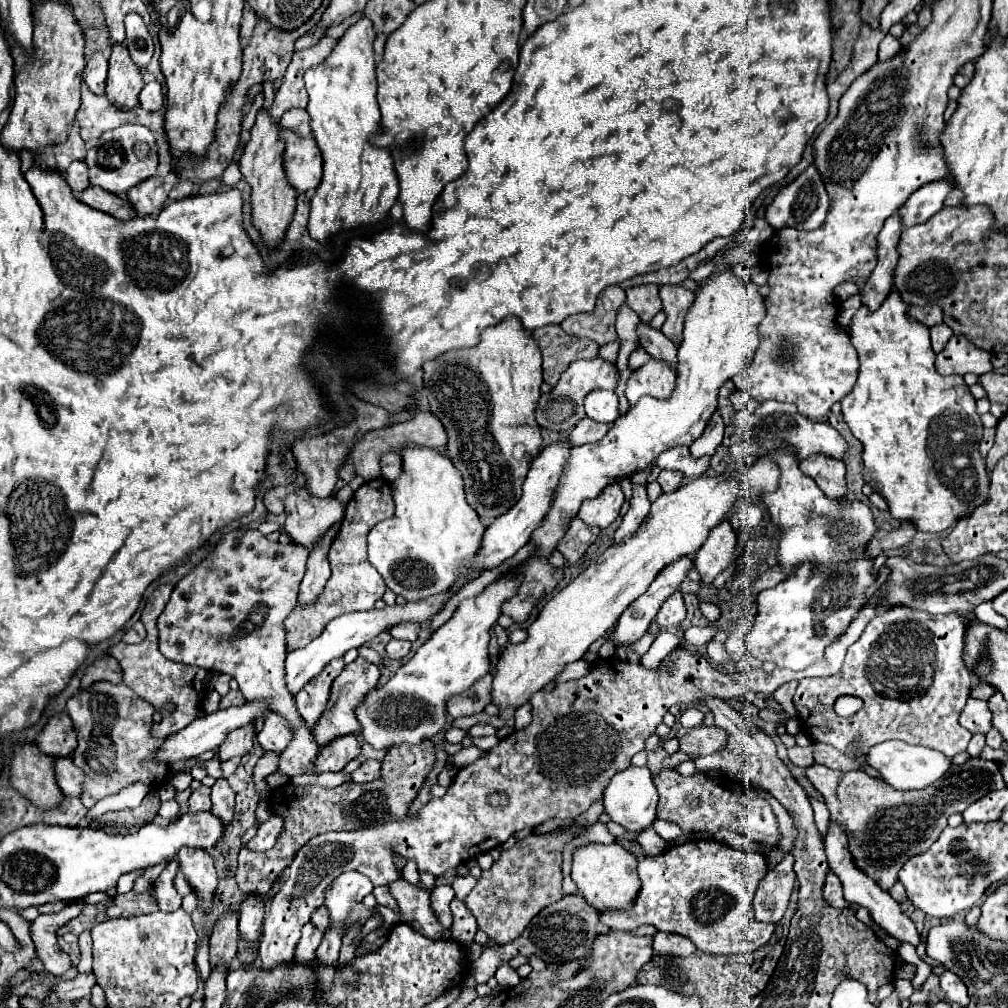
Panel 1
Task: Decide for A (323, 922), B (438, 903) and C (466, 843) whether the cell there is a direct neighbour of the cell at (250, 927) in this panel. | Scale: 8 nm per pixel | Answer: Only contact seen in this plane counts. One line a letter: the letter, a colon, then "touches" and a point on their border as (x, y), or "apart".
A: apart
B: apart
C: touches (262, 924)

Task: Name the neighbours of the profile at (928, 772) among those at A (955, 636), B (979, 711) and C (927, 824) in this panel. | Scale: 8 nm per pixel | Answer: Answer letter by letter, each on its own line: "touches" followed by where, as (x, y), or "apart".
A: touches (909, 744)
B: apart
C: touches (918, 788)

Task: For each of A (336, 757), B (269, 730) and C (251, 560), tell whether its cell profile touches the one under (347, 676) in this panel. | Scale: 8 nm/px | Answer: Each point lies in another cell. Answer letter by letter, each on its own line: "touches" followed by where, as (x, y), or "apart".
A: touches (338, 736)
B: apart
C: touches (314, 738)

